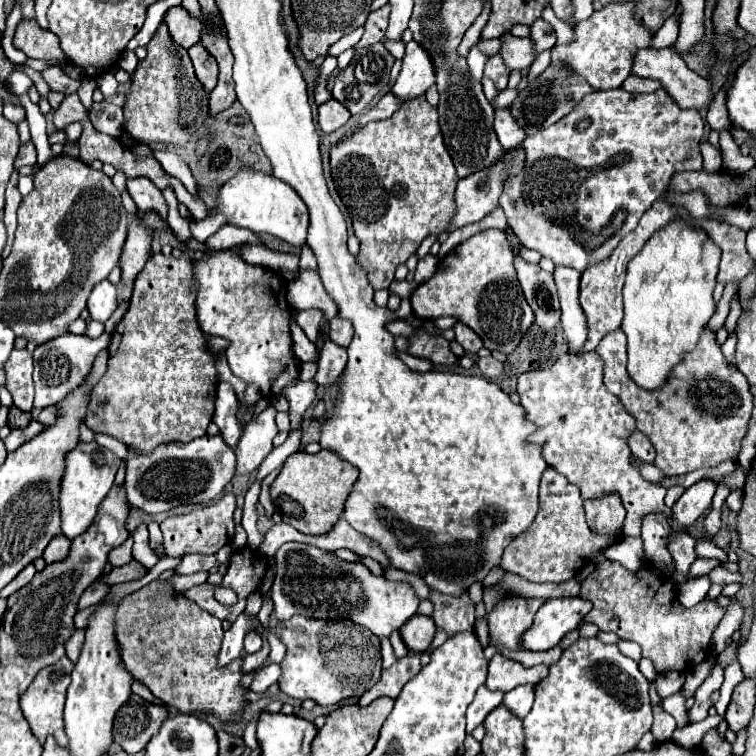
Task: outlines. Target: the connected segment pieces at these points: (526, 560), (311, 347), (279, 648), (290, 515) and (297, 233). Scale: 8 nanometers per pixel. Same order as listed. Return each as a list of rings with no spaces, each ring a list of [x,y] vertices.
[[[546,467],[540,481],[538,515],[534,523],[505,548],[500,567],[536,583],[560,583],[572,579],[584,565],[592,561],[592,555],[596,557],[608,545],[614,545],[618,541],[618,537],[592,533],[586,523],[582,503],[584,499],[580,497],[580,489],[576,489],[576,485],[572,485],[564,475],[558,475],[556,469]]]
[[[294,309],[292,311],[292,321],[290,321],[290,331],[292,331],[292,337],[294,337],[294,353],[300,361],[318,361],[320,351],[316,349],[316,345],[312,341],[308,341],[304,331],[298,327],[296,315],[298,315],[298,311]]]
[[[269,629],[265,634],[270,644],[269,658],[272,663],[280,664],[286,654],[286,647]]]
[[[296,451],[290,455],[274,483],[270,485],[270,499],[274,509],[280,513],[282,521],[300,529],[302,533],[322,535],[328,533],[344,511],[344,501],[358,477],[358,471],[348,461],[336,457],[332,451],[318,451],[310,455],[306,451]]]
[[[244,167],[218,189],[214,209],[202,221],[196,219],[190,221],[190,233],[194,239],[204,243],[212,233],[216,233],[224,225],[236,225],[236,227],[250,229],[254,233],[276,235],[288,241],[290,245],[300,247],[306,241],[308,209],[304,201],[296,193],[292,193],[292,189],[284,181],[264,171]]]

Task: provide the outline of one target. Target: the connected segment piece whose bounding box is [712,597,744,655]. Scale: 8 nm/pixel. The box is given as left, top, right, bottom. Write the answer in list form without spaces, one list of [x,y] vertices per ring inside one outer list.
[[[730,597],[730,605],[728,611],[724,615],[724,619],[720,621],[718,629],[712,635],[712,651],[718,655],[726,649],[726,641],[732,637],[732,633],[736,629],[740,629],[744,619],[744,607],[740,605],[740,601],[736,601],[736,597]]]

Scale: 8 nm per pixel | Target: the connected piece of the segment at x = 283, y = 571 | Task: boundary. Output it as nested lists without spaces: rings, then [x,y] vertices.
[[[284,543],[276,555],[276,579],[270,591],[274,603],[274,615],[284,621],[294,615],[314,617],[314,619],[350,619],[354,623],[364,625],[376,637],[390,637],[392,631],[400,629],[412,615],[418,611],[418,597],[408,583],[394,583],[384,577],[372,575],[372,571],[362,563],[348,563],[338,559],[334,553],[326,553],[318,547],[304,543]]]

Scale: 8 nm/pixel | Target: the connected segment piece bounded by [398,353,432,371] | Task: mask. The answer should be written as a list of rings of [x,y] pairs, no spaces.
[[[398,353],[398,355],[400,355],[400,359],[402,359],[410,369],[414,369],[414,371],[430,371],[430,369],[432,369],[432,363],[426,361],[426,359],[418,359],[418,357],[410,355],[410,353]]]

